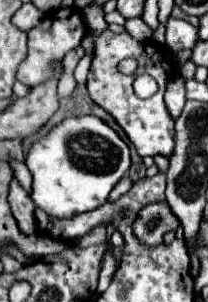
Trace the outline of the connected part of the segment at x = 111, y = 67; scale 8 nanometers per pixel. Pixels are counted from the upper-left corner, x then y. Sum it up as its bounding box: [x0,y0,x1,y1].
[87,31,175,157]

